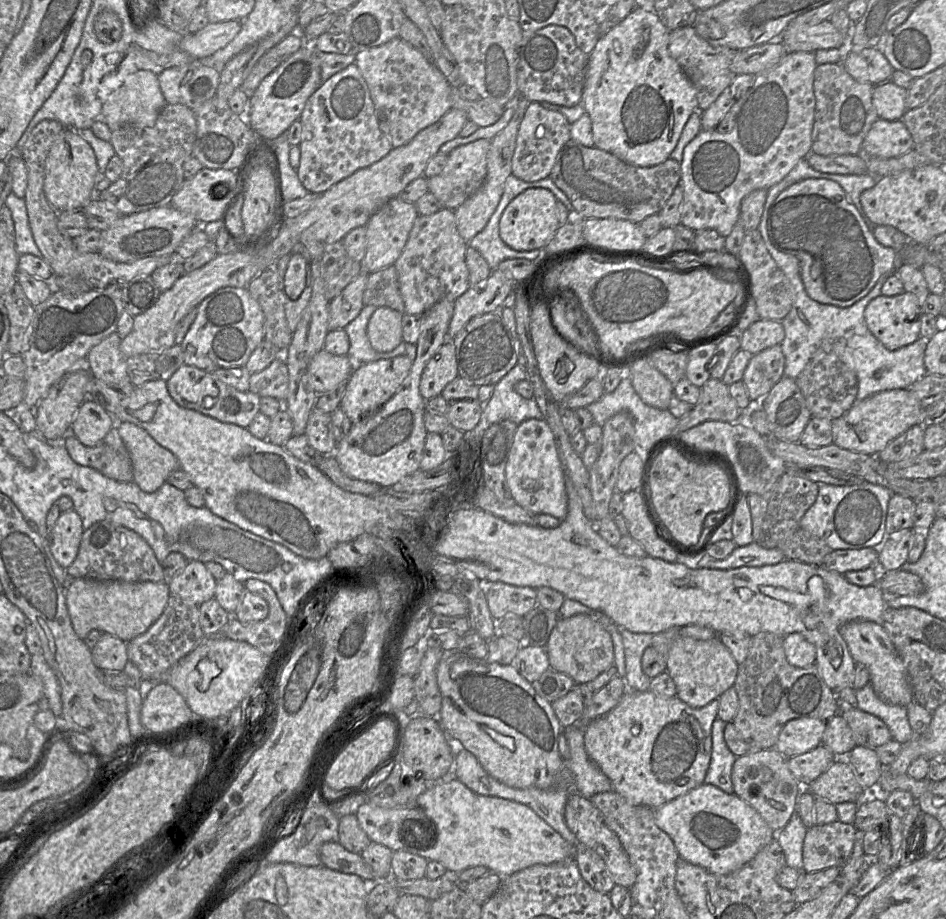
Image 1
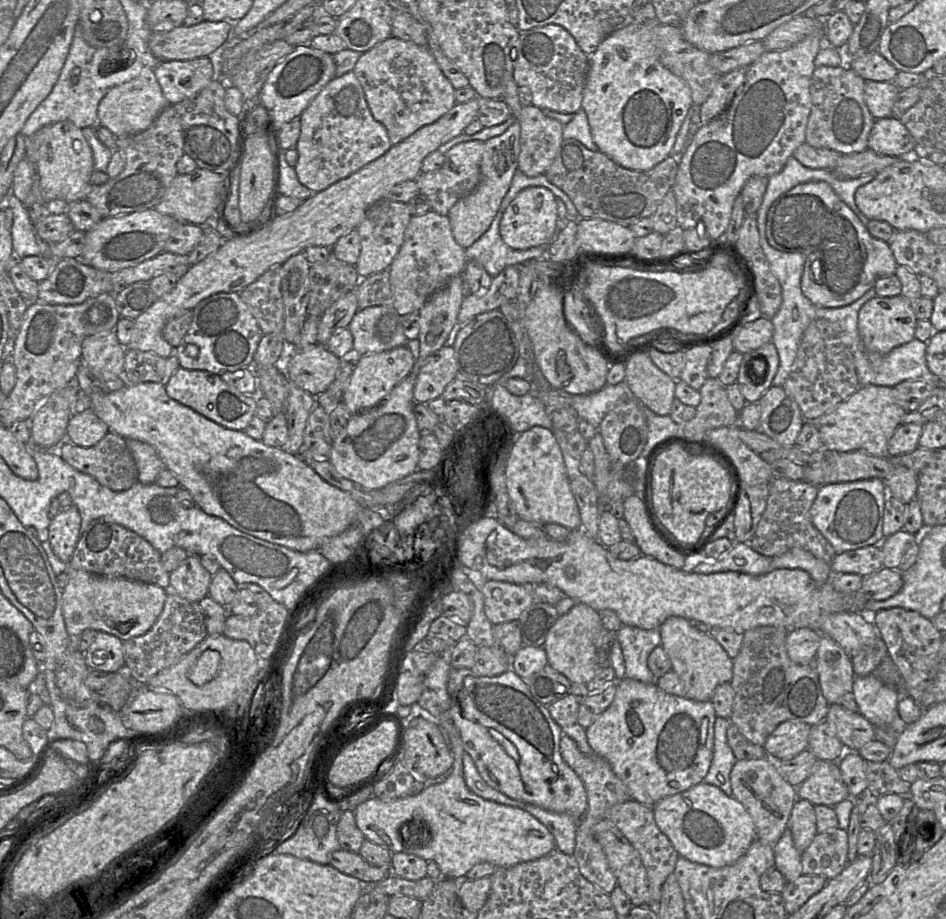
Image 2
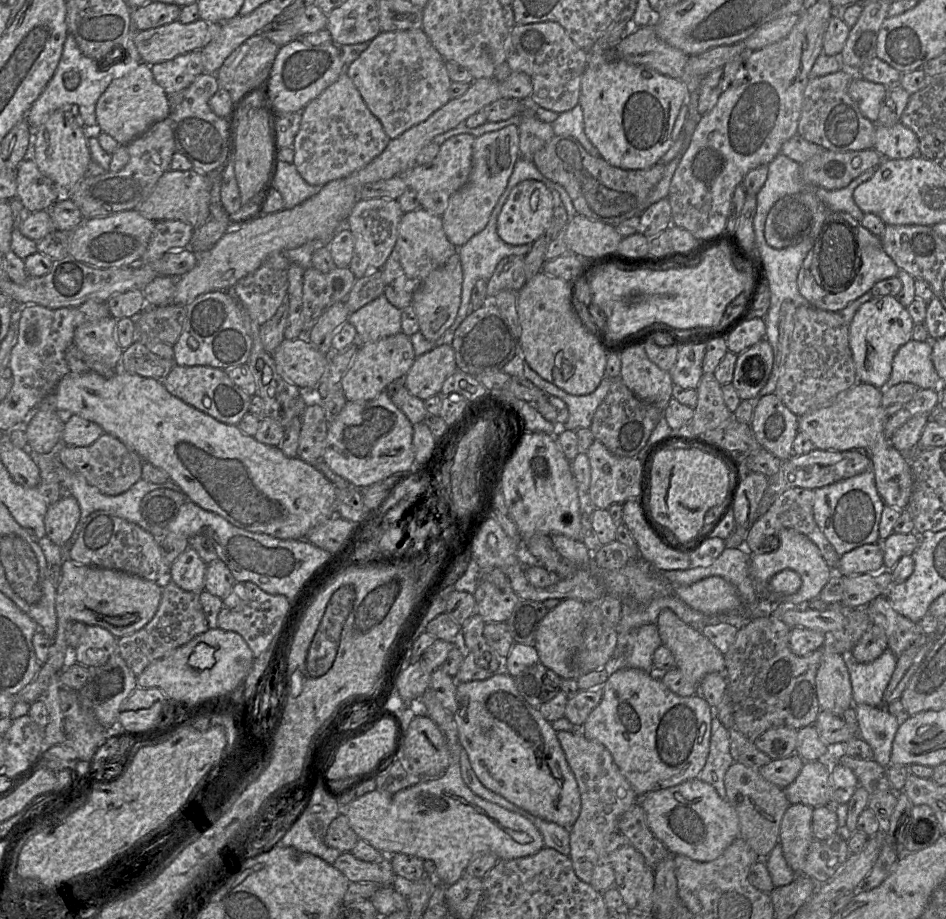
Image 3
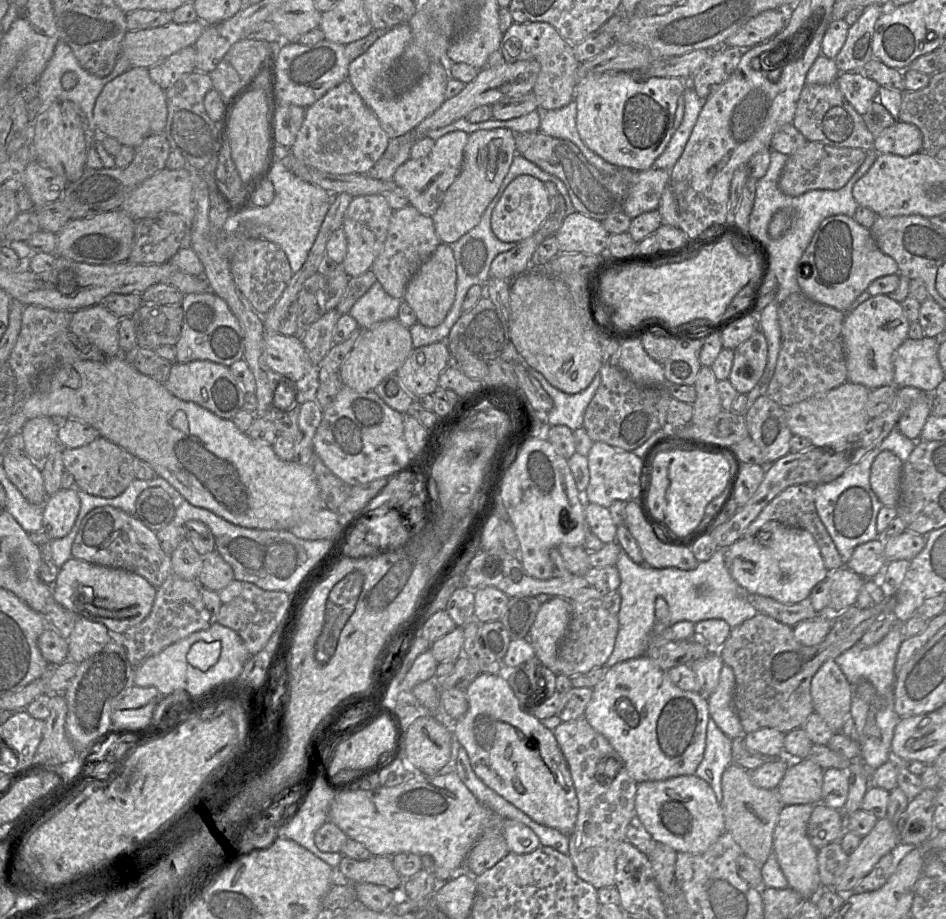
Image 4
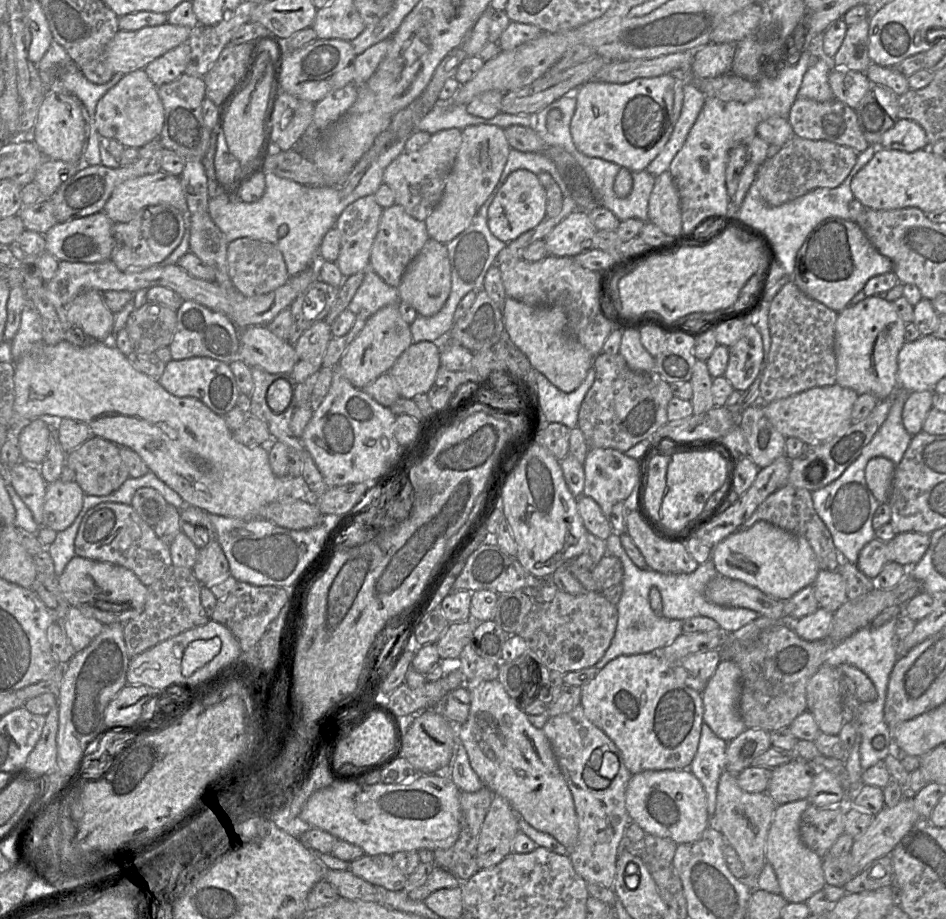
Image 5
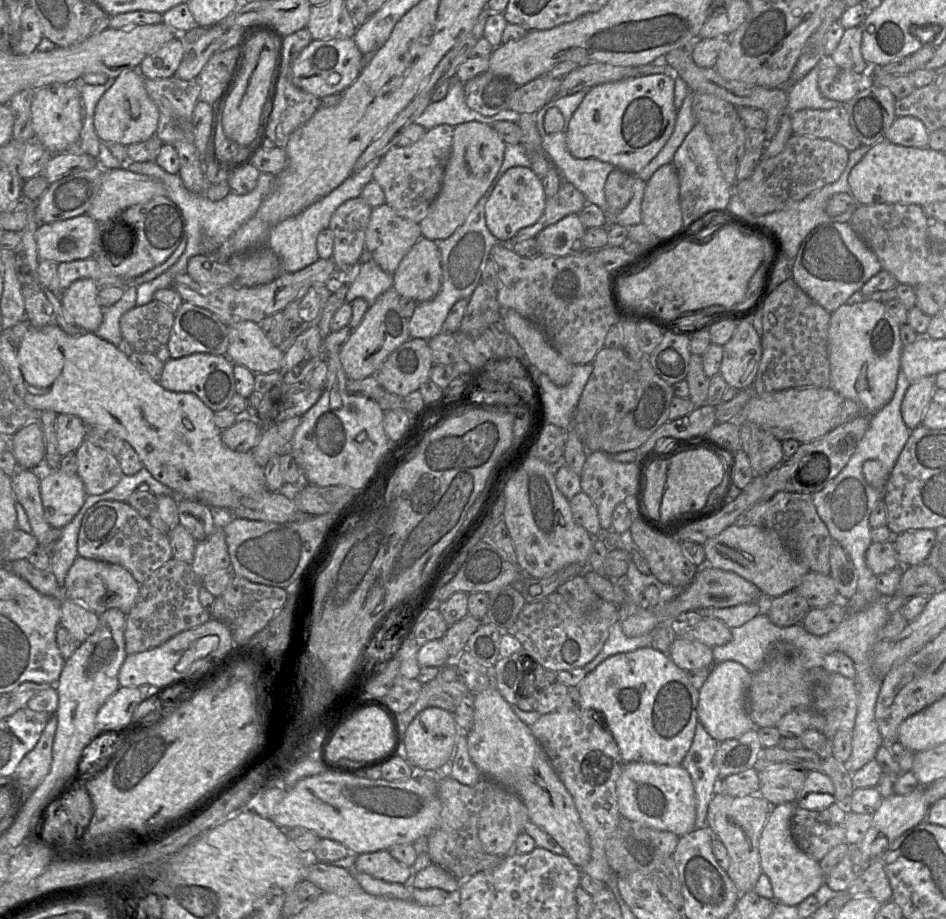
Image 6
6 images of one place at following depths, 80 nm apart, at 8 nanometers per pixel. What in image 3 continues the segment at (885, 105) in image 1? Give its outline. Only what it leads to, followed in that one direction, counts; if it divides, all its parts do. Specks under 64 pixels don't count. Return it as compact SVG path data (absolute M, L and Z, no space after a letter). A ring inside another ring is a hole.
M854 77L848 87L850 97L856 102L864 117L872 122L878 119L881 103L888 88L880 83Z

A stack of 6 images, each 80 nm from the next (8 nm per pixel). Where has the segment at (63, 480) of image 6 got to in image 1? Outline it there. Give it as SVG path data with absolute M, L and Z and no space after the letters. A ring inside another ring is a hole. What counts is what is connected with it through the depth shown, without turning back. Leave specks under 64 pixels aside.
M72 509L59 516L49 536L49 548L56 562L68 569L75 561L83 535L82 519Z

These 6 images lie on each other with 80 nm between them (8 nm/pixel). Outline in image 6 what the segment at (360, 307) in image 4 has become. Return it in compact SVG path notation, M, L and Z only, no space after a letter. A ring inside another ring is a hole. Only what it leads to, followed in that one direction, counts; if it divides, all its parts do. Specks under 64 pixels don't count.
M370 259L360 262L354 268L349 283L346 302L351 303L355 298L361 297L370 306L381 294L393 287L393 276Z

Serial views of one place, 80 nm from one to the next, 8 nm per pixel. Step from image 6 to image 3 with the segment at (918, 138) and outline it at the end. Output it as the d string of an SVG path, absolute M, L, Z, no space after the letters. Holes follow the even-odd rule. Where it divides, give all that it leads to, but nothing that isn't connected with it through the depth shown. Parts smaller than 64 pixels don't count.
M897 122L891 126L876 125L874 150L883 159L907 159L918 154L919 140L913 130Z

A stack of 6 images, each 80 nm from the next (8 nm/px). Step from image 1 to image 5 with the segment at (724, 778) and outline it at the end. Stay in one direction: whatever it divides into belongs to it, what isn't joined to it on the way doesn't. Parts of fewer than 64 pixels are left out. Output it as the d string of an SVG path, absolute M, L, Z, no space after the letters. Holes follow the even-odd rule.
M703 723L698 749L689 770L698 778L706 792L710 817L715 812L720 776L727 769L726 747L727 742Z

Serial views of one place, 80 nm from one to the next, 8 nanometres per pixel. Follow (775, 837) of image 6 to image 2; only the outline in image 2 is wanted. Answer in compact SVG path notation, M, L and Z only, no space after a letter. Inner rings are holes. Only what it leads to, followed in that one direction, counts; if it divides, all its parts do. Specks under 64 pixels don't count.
M797 799L793 805L787 827L791 830L794 845L802 852L810 845L816 832L815 805L805 799Z

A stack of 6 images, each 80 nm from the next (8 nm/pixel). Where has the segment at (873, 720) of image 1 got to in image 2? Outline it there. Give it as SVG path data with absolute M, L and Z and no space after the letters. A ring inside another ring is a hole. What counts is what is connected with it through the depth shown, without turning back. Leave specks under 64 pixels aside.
M838 703L830 705L824 721L834 725L839 740L851 750L858 751L875 740L876 727L859 712L848 711Z

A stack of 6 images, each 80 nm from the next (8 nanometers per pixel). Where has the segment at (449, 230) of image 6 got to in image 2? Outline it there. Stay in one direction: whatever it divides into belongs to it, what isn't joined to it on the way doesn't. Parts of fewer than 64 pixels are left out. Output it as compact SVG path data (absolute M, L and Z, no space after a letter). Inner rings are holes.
M517 120L501 135L484 142L479 184L470 194L460 199L447 214L453 237L462 248L469 248L489 229L518 170L519 150L520 124Z

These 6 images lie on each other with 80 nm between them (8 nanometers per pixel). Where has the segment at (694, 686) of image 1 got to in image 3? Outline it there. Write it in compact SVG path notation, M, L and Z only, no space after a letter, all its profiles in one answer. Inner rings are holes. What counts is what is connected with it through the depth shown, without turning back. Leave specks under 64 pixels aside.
M664 608L659 612L656 624L662 645L672 652L676 668L681 671L688 681L699 685L707 674L725 673L724 654L702 634L699 627L686 624L668 608Z

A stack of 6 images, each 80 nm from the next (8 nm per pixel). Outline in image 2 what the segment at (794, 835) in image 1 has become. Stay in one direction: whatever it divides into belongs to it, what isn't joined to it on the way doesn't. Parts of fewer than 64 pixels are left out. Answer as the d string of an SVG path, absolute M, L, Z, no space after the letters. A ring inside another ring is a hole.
M787 827L774 846L775 868L781 872L787 882L803 874L801 855L794 845L791 830Z

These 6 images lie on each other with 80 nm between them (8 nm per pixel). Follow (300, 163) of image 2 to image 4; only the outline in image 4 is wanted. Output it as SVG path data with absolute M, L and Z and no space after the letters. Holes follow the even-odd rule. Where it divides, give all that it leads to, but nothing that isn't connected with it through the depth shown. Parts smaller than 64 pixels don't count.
M347 79L306 108L290 153L305 165L323 172L367 174L382 157L389 141L376 116Z

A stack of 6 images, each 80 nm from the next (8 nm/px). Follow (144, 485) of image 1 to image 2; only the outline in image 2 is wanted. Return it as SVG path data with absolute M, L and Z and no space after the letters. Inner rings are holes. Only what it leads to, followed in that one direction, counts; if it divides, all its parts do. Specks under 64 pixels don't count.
M127 438L126 445L138 469L138 482L149 485L156 481L159 472L166 468L156 449L144 442Z

